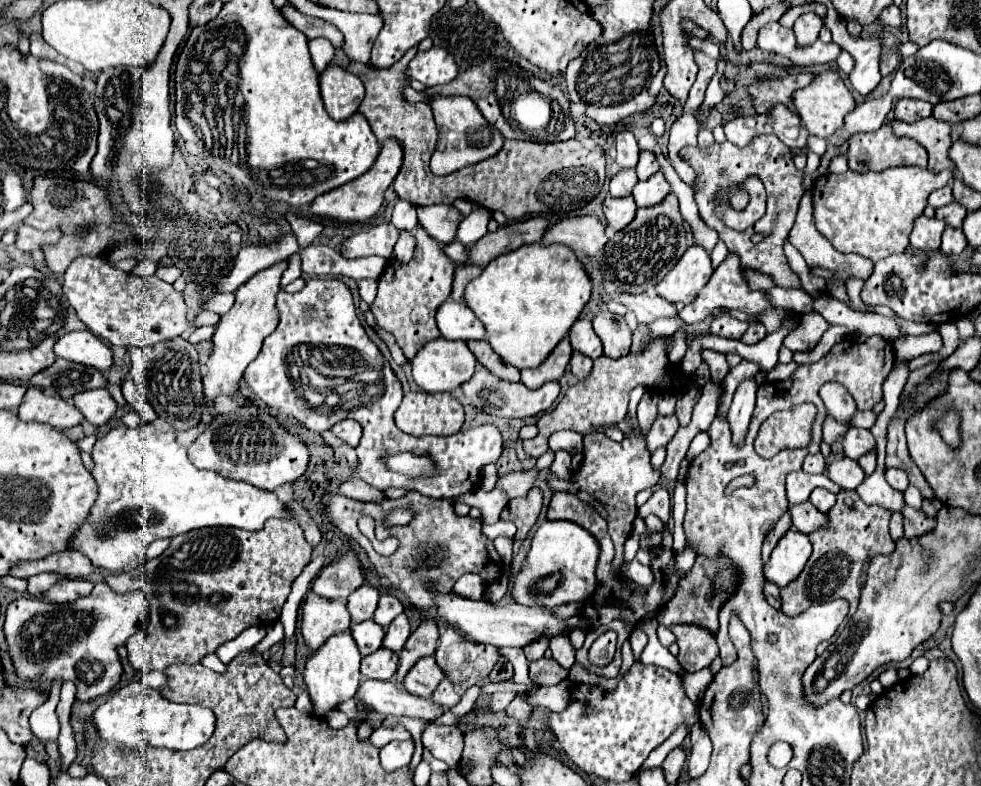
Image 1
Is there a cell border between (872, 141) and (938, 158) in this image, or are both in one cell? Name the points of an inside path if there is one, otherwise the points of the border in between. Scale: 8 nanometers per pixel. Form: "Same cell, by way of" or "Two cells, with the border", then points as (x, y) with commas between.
Two cells, with the border (890, 123), (895, 136), (917, 140), (927, 150), (927, 168)

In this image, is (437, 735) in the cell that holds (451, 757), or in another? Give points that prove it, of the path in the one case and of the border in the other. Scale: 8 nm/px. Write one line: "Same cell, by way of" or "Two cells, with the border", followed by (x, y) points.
Same cell, by way of (441, 747)

